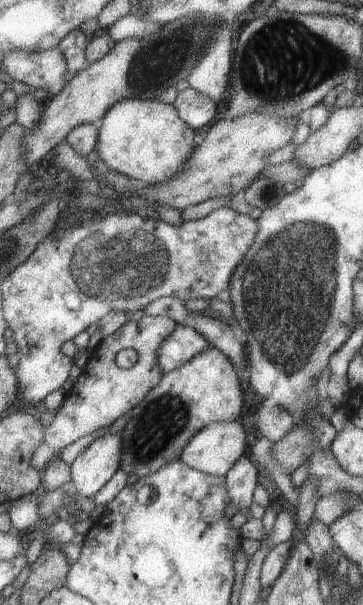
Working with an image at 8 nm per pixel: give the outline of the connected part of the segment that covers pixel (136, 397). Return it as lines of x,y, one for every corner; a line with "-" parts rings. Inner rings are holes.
142,316
138,321
124,323
118,327
117,331
104,337
94,350
89,351
90,357
79,376
79,384
68,389
62,405
54,414
52,422
48,427
43,427
42,438
30,457
29,467
40,472
66,445
77,441
80,437
106,431
120,415
124,415
126,411
130,411
134,405
137,405
144,398
144,395
160,382
164,375
157,363
158,349
166,337
175,331
176,327
176,324
163,316
-
126,348
132,348
137,353
138,359
129,369
121,369
114,363
114,357
117,352

